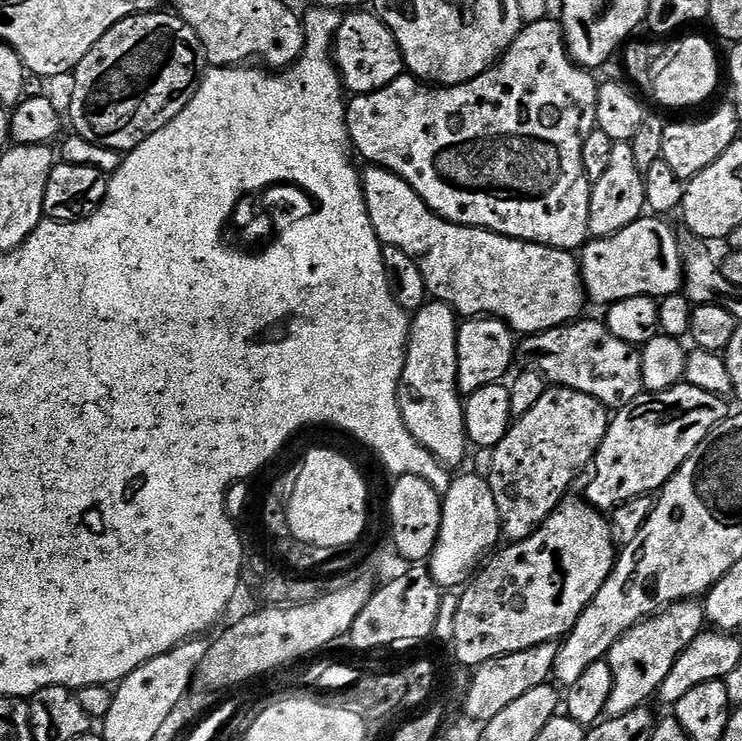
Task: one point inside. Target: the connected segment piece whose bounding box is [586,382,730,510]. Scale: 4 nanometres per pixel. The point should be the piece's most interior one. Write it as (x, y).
(647, 440)

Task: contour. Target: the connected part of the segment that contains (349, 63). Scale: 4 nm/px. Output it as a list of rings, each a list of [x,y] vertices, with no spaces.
[[[349,11],[341,19],[334,41],[336,68],[345,89],[352,94],[382,90],[406,72],[394,34],[382,23],[375,11],[364,11]]]

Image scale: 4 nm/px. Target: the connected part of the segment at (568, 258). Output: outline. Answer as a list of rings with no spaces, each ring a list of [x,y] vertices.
[[[368,166],[363,169],[360,185],[364,187],[366,210],[381,245],[398,246],[410,254],[422,270],[429,297],[452,307],[460,318],[495,318],[504,321],[513,333],[535,336],[551,328],[571,324],[585,315],[586,293],[580,277],[579,259],[563,248],[547,248],[535,240],[515,240],[487,228],[474,228],[442,219],[439,214],[407,184],[402,177],[385,168]]]

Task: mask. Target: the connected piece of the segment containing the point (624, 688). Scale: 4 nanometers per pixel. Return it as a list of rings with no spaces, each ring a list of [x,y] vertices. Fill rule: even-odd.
[[[681,602],[669,604],[667,608],[649,616],[622,634],[606,657],[614,678],[614,688],[610,690],[610,700],[606,702],[608,716],[621,716],[630,710],[649,703],[648,699],[659,693],[666,674],[674,666],[678,654],[694,642],[694,638],[705,625],[704,610],[699,603]]]

